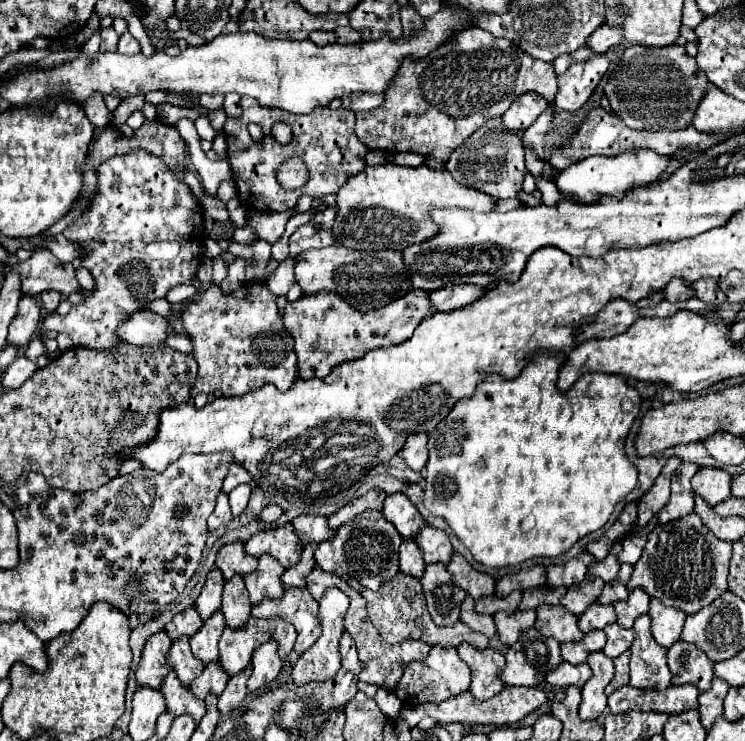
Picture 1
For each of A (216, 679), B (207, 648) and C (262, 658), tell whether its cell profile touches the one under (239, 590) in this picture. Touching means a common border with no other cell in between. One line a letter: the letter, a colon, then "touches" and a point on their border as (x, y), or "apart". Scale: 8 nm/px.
A: apart
B: touches (223, 617)
C: apart

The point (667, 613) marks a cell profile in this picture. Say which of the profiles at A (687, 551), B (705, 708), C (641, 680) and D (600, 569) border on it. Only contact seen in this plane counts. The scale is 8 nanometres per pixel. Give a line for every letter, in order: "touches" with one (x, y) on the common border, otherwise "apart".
A: touches (669, 606)
B: apart
C: touches (653, 635)
D: apart

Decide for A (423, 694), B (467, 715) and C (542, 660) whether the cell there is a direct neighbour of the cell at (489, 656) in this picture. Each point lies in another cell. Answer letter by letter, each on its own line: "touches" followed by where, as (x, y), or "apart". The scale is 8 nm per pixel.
A: touches (466, 665)
B: touches (485, 699)
C: touches (502, 670)

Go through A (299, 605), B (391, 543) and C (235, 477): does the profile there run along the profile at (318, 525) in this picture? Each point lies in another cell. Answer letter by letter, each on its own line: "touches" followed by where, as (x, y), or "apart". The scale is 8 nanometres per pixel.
A: apart
B: touches (327, 539)
C: apart

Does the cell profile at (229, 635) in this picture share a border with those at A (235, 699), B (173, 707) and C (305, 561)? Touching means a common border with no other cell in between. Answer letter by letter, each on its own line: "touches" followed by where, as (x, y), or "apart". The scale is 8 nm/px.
A: touches (239, 671)
B: apart
C: apart

